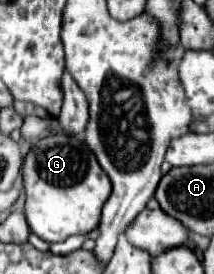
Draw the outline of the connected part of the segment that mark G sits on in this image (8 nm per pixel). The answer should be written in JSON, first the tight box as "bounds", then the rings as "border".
{"bounds":[21,133,111,243],"border":[[[49,133],[35,141],[35,147],[23,157],[21,167],[21,181],[23,181],[23,193],[25,193],[25,207],[23,213],[27,217],[27,223],[31,231],[41,237],[47,243],[65,241],[71,235],[87,235],[99,225],[103,203],[107,201],[111,193],[111,183],[105,171],[99,167],[93,151],[79,139],[71,135],[55,135]]]}

